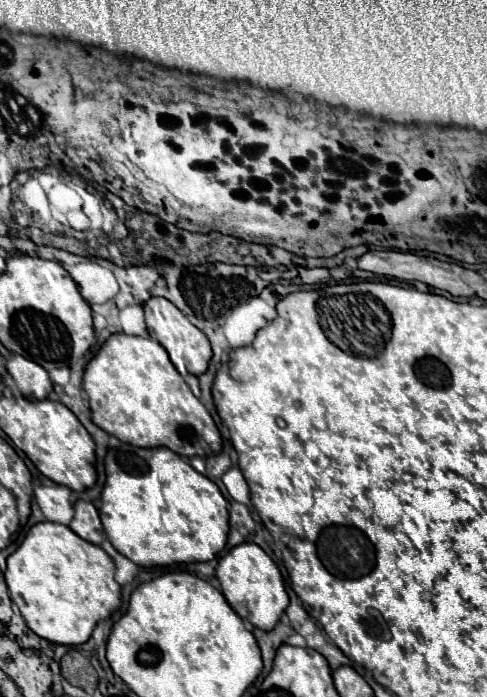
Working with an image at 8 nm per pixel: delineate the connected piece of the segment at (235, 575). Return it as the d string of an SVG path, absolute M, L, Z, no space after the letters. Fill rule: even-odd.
M253 542L239 544L231 548L221 560L215 570L215 576L221 584L221 592L229 606L237 612L237 616L249 620L255 628L265 632L273 630L281 618L281 614L289 606L289 596L285 592L285 584L277 564Z

